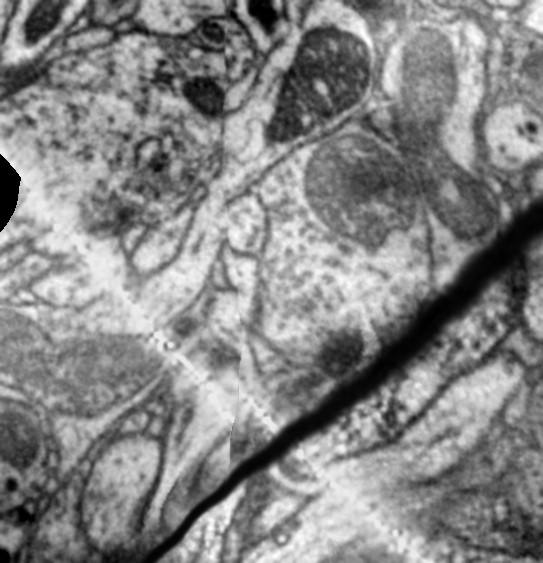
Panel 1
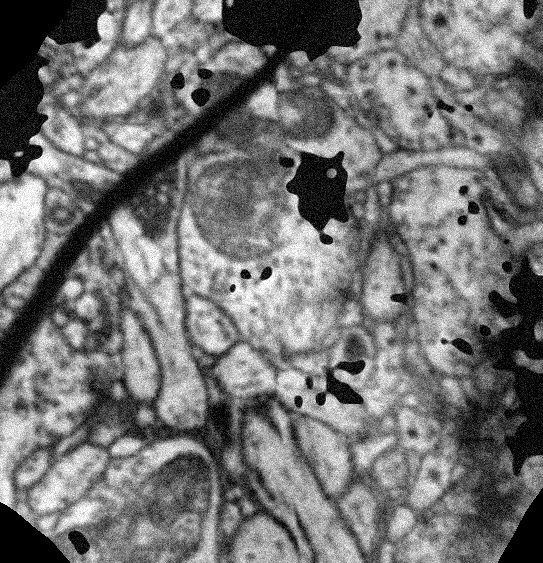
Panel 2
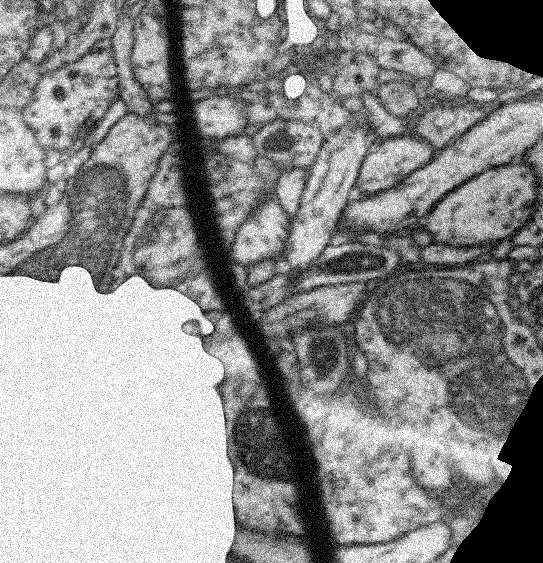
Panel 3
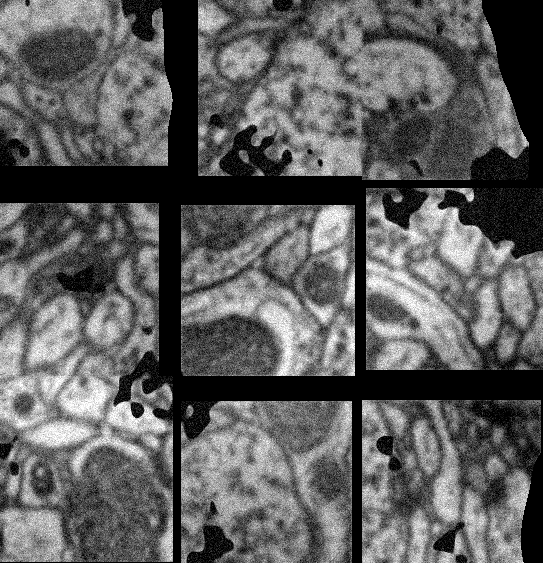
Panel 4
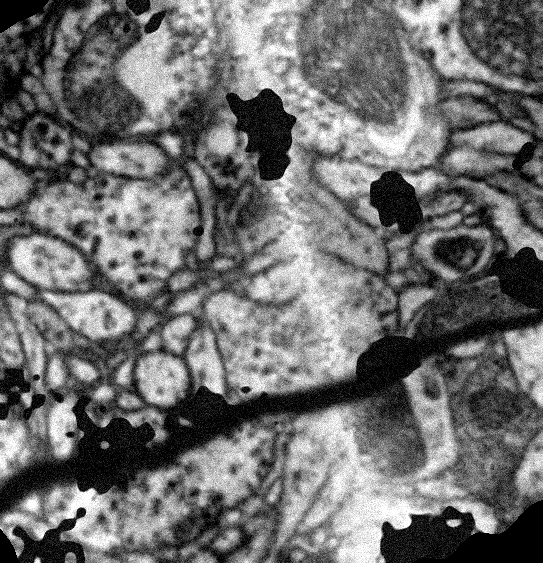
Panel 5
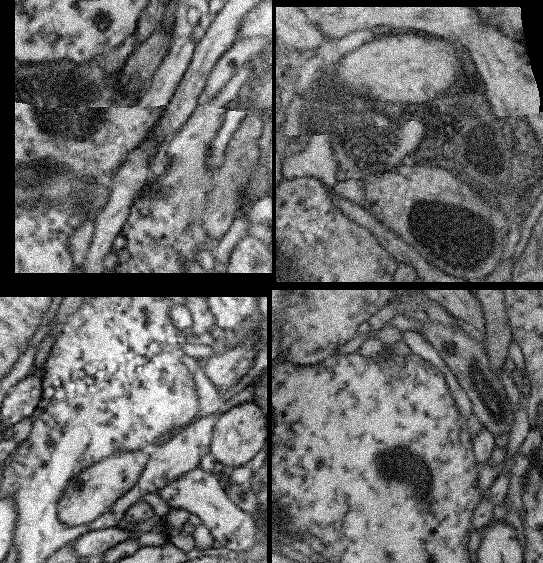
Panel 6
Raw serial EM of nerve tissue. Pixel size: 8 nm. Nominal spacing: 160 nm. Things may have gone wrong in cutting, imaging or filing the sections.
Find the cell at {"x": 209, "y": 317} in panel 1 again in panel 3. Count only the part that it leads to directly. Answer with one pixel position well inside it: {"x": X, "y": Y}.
{"x": 263, "y": 236}

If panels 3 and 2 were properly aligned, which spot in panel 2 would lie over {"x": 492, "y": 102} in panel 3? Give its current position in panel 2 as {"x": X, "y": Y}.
{"x": 376, "y": 560}

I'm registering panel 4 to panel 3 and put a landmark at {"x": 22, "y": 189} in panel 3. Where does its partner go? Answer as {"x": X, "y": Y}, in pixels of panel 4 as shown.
{"x": 27, "y": 17}

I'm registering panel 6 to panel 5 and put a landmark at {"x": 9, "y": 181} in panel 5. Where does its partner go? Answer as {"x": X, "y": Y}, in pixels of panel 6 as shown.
{"x": 15, "y": 487}

